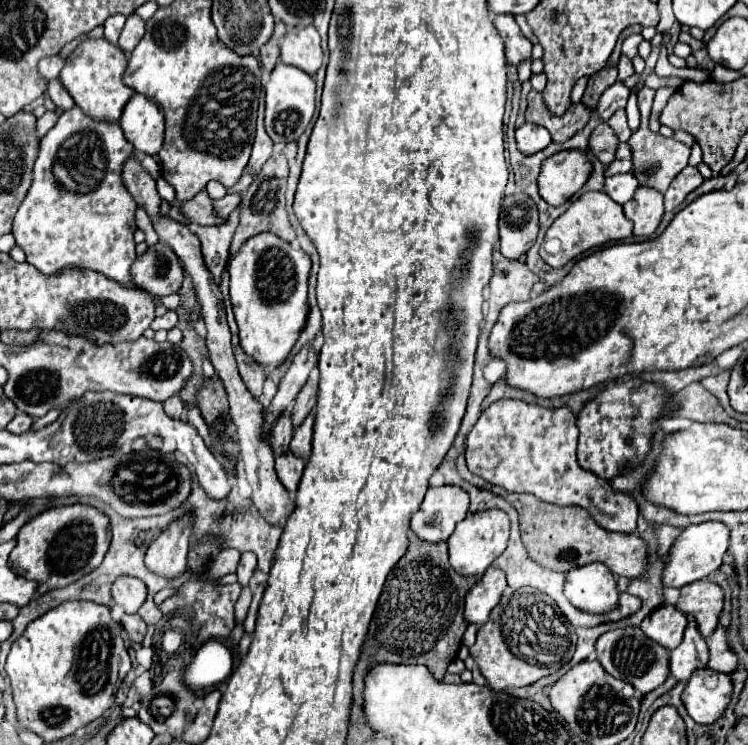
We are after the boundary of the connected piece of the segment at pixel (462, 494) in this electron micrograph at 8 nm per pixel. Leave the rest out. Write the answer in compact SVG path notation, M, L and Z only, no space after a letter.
M430 486L410 528L426 542L448 540L456 524L468 514L468 494L460 486Z

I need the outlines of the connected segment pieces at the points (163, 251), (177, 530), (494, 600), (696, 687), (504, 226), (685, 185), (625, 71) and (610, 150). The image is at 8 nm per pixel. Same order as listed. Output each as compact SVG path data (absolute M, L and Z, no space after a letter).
M156 244L132 264L132 280L152 296L166 296L180 290L184 272L172 248Z
M192 516L172 520L168 528L148 546L148 568L160 576L172 578L186 572L186 554L192 536Z
M490 566L486 574L476 582L476 586L472 586L472 590L466 594L466 620L482 626L488 620L490 610L500 602L506 586L506 574L500 568Z
M710 668L696 670L682 692L682 702L698 724L714 724L732 698L732 680L728 674L714 672Z
M516 190L512 196L504 196L500 212L500 254L504 258L518 260L532 248L536 236L538 236L538 208L534 200L520 190Z
M686 166L670 184L670 188L664 194L664 210L674 210L676 206L680 206L684 202L684 198L696 190L700 184L704 182L702 174L698 172L698 168L694 166Z
M620 56L620 62L618 62L618 80L624 82L626 78L630 78L634 74L634 68L632 68L632 62L624 56Z
M602 122L594 132L592 132L592 138L590 138L590 150L596 154L596 158L608 166L614 156L616 156L616 148L618 148L618 138L614 134L614 130Z

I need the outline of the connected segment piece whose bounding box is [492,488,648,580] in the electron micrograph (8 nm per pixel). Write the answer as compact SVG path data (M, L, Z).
M492 488L492 490L504 496L518 510L522 542L528 550L528 556L534 562L540 562L540 566L566 574L574 566L602 562L614 574L624 576L628 580L644 576L648 564L648 544L640 536L608 532L596 524L596 520L588 510L580 506L556 506L556 504L542 502L532 494L514 494L502 488Z

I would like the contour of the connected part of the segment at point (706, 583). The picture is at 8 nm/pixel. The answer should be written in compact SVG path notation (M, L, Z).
M698 580L698 582L692 582L692 584L684 586L684 588L680 588L680 600L678 600L676 606L678 606L684 614L696 618L696 622L698 622L698 626L700 626L700 634L708 638L708 636L712 636L712 632L714 632L716 626L718 626L718 616L720 616L720 612L722 612L722 608L724 608L724 592L722 592L722 588L720 588L716 582L712 582L712 580Z

